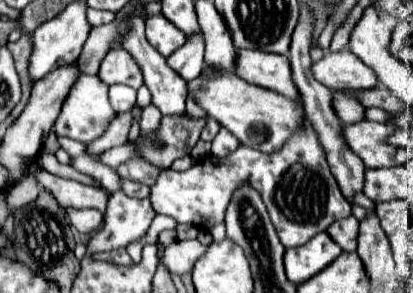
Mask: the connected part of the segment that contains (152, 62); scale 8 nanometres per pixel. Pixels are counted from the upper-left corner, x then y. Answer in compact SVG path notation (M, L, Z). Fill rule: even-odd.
M133 18L131 20L131 30L123 40L123 48L127 52L131 52L141 70L143 70L143 78L145 78L145 86L151 90L153 96L153 104L161 110L161 114L169 114L169 116L183 116L185 114L185 100L187 100L187 82L177 76L165 62L165 58L161 54L157 54L157 50L145 40L145 22L141 18Z

